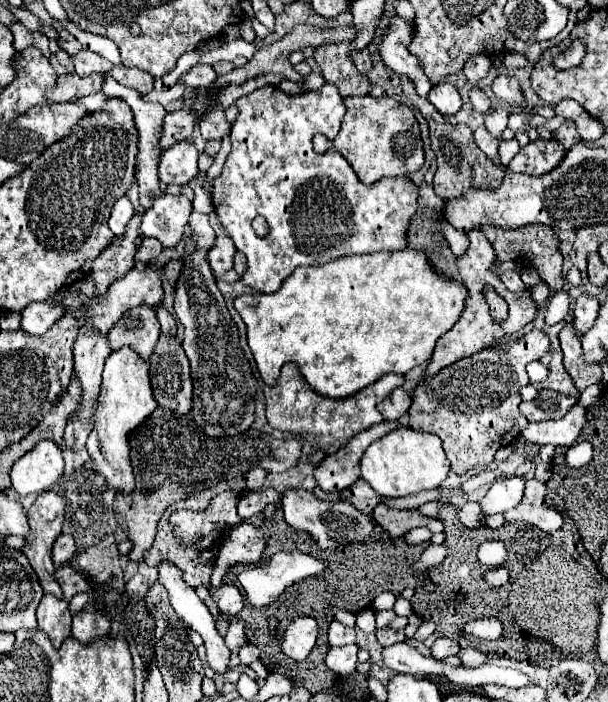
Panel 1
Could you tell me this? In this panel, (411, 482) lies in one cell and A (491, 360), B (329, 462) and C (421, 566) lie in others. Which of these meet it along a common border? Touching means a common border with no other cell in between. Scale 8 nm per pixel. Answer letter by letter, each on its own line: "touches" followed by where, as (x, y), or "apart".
A: touches (440, 441)
B: touches (370, 444)
C: apart

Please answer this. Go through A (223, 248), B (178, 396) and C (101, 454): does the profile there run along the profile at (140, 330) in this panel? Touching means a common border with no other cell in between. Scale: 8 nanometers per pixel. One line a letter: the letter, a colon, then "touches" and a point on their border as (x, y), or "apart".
A: apart
B: touches (154, 348)
C: touches (133, 350)

